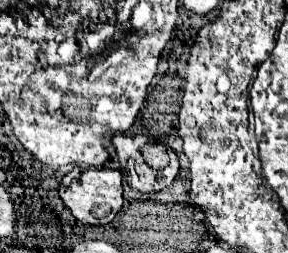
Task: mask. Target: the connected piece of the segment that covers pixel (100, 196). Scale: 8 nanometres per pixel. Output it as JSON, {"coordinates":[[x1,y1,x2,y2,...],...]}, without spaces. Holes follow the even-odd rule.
{"coordinates":[[75,167,61,179,59,195,63,203,71,209,73,217,87,225,107,225,115,219,119,209,123,207,123,185,121,185,121,171,119,169,95,169,95,167],[107,207,107,211,101,211]]}

